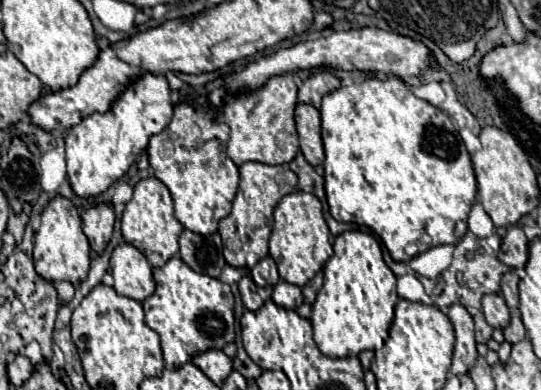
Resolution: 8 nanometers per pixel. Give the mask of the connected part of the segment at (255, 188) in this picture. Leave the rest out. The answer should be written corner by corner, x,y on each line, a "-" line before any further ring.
246,162
240,166
240,190
234,198
232,212
220,220
220,236
224,242
224,258
234,268
252,268
260,258
268,256
268,238
272,230
272,212
276,204
296,190
298,178
286,166
268,166
260,162

